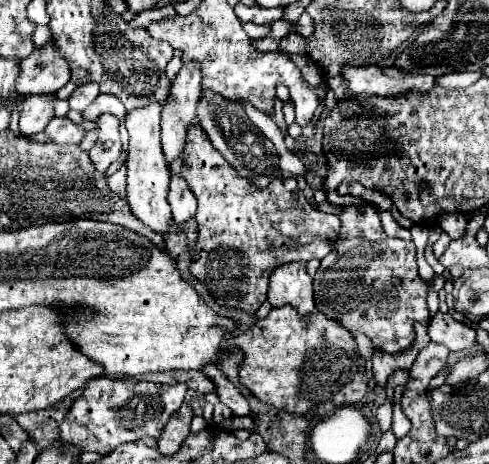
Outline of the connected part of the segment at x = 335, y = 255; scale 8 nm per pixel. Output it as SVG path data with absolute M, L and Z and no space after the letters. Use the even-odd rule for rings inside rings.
M343 205L339 211L339 219L341 233L337 239L337 249L333 249L321 261L321 267L317 269L313 279L317 311L339 321L349 331L363 331L373 341L373 347L379 351L399 353L411 347L415 339L415 323L427 321L429 317L427 305L423 303L415 305L411 301L411 297L425 297L427 291L427 285L419 277L417 265L413 263L415 255L413 241L387 237L379 219L379 209L373 205ZM361 249L395 249L395 251L387 251L387 255L377 257L375 261L379 263L375 263L377 269L373 271L373 261L371 263L365 259L361 261Z

